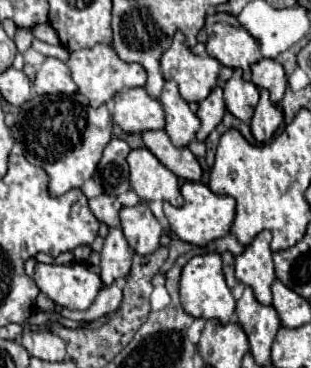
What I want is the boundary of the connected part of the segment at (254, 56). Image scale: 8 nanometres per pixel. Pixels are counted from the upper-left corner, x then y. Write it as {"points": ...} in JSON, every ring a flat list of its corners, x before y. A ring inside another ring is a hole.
{"points":[[229,23,205,25,209,35,207,53,215,57,221,65,243,69,243,77,251,79,251,63,261,59,259,43,245,31,245,27,233,27]]}

